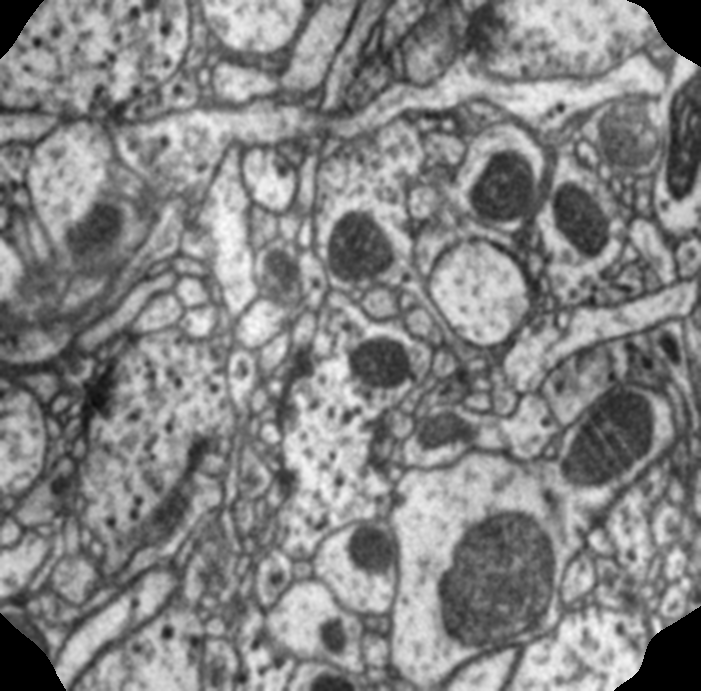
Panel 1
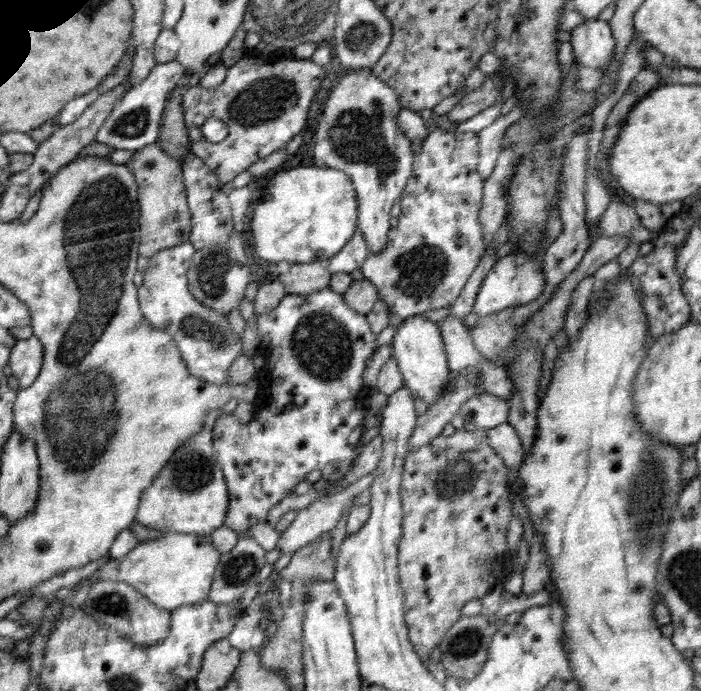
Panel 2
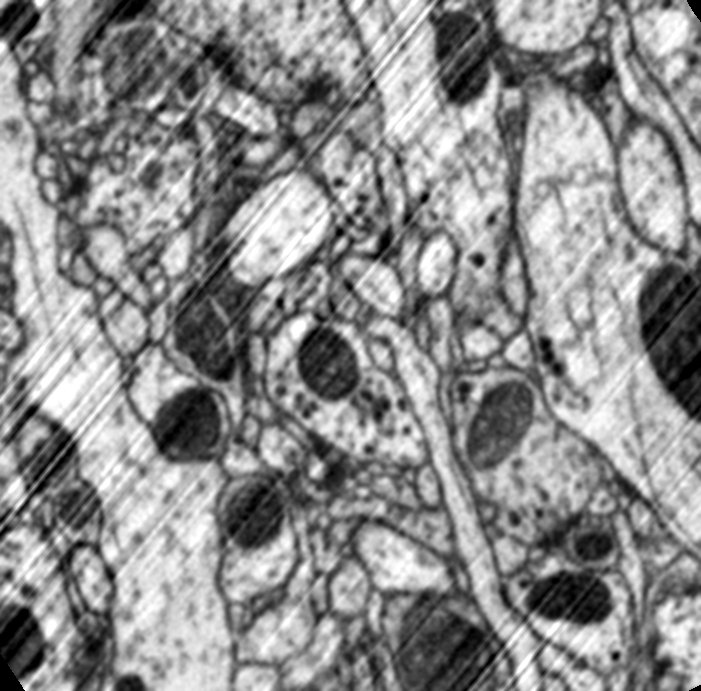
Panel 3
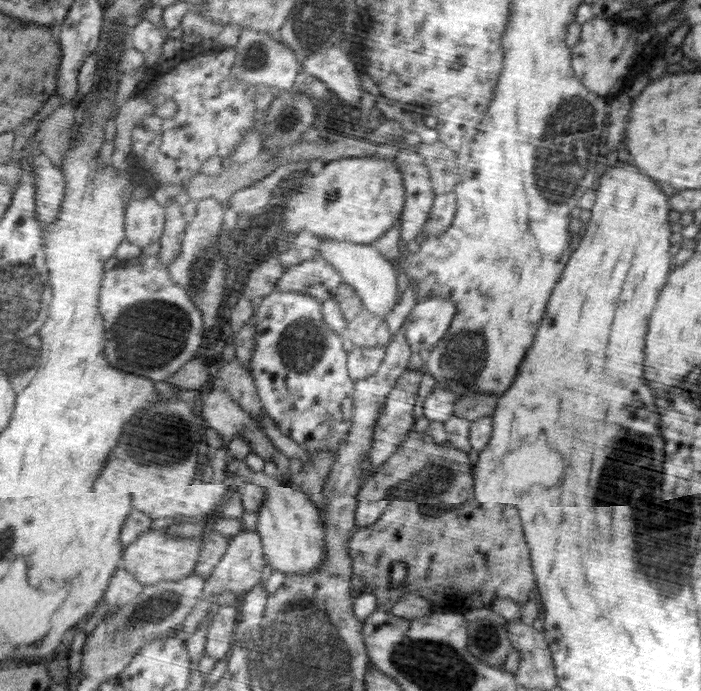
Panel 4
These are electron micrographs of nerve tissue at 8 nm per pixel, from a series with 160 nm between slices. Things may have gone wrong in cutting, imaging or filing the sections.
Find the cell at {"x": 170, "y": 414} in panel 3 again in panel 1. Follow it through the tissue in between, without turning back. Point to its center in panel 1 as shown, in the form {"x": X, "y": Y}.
{"x": 446, "y": 431}

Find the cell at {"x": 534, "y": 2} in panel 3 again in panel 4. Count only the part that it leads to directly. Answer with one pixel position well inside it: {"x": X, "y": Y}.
{"x": 684, "y": 129}

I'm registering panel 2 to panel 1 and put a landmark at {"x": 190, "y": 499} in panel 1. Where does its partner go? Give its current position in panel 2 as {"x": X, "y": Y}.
{"x": 362, "y": 567}

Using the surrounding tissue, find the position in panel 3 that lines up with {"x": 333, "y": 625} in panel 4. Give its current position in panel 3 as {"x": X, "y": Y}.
{"x": 452, "y": 609}

